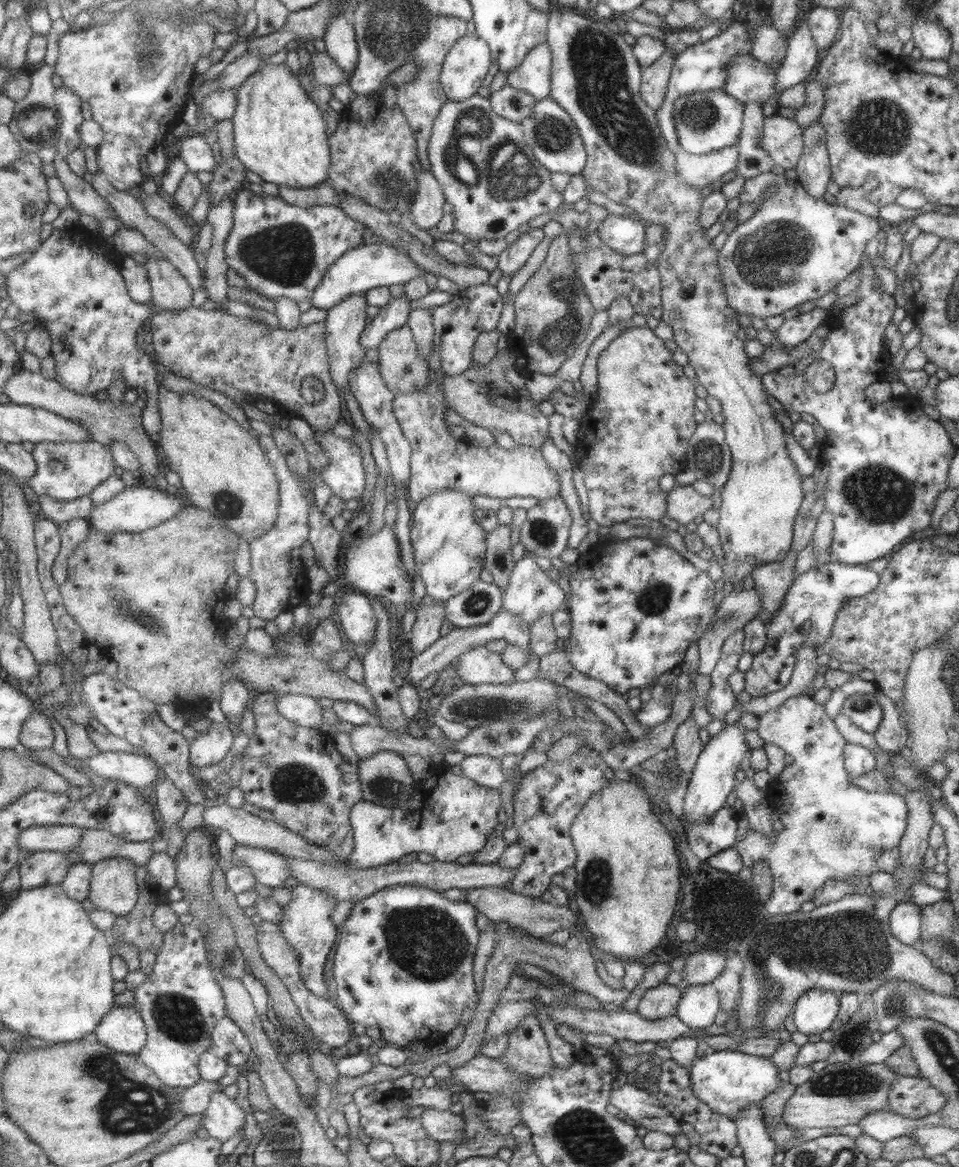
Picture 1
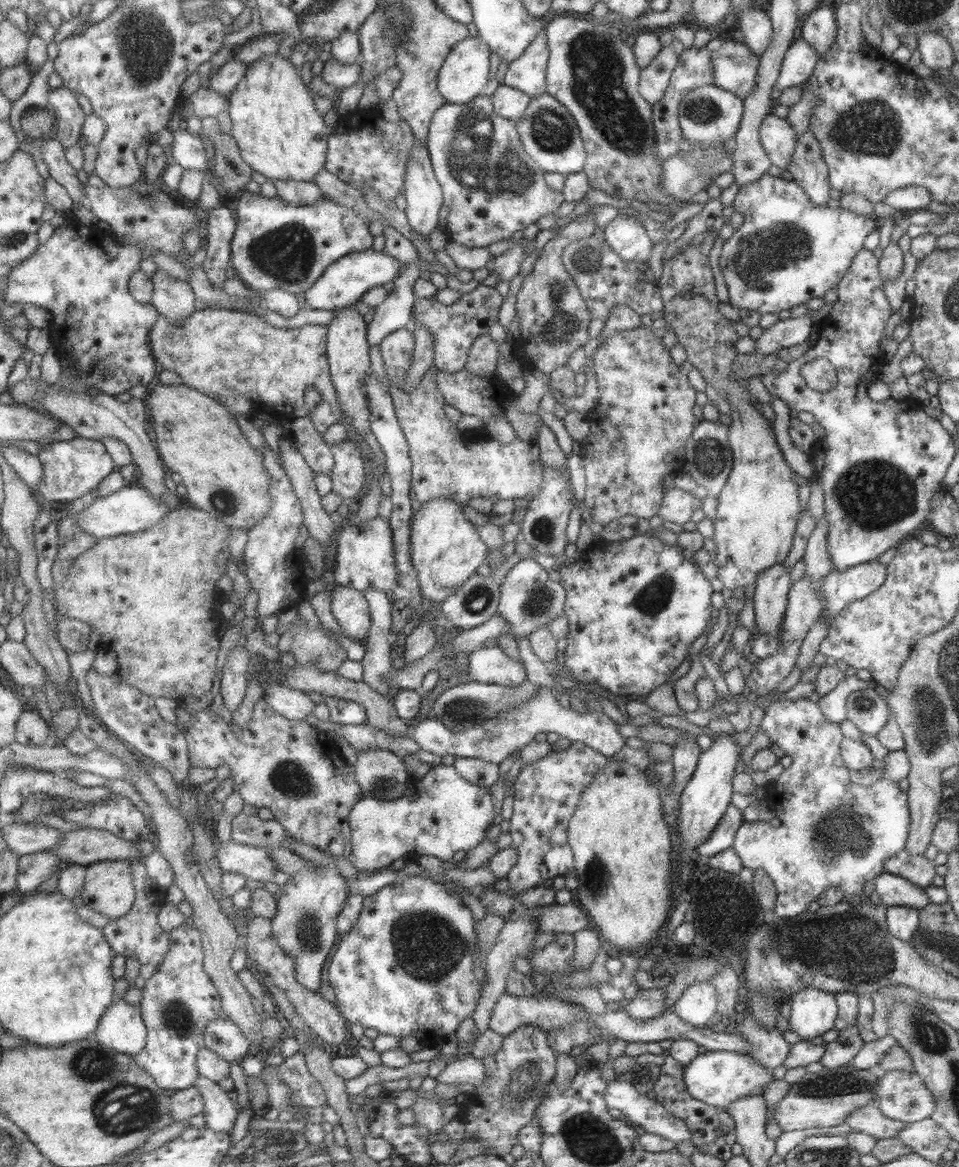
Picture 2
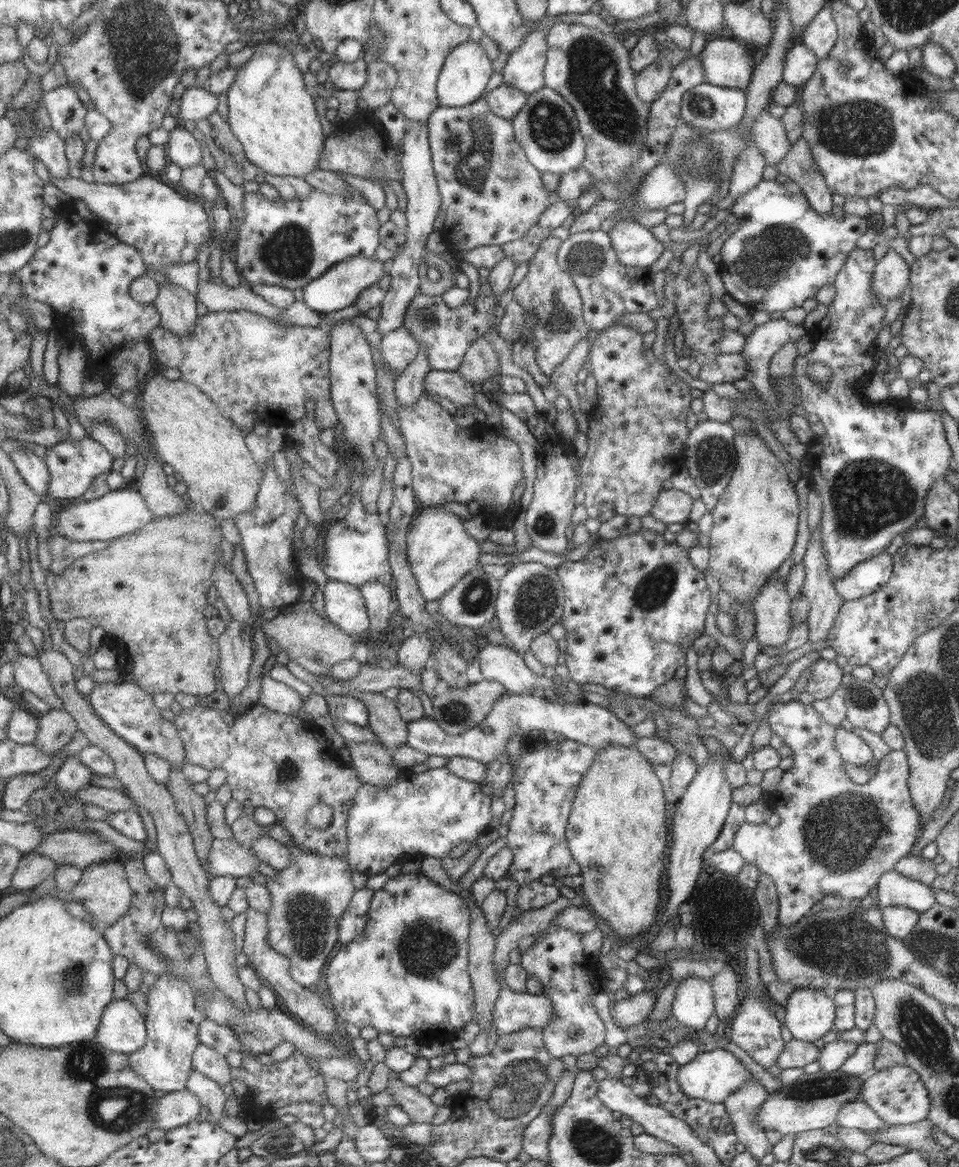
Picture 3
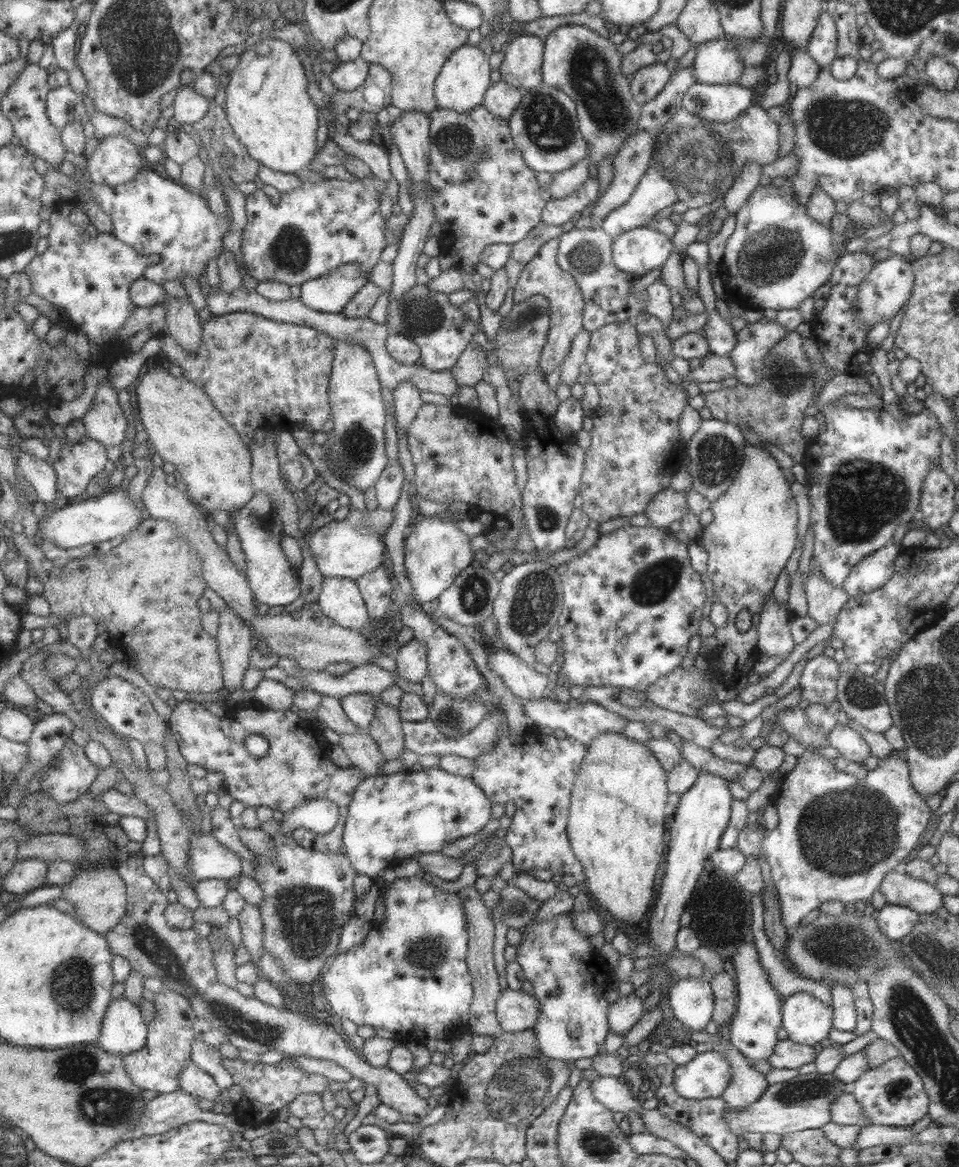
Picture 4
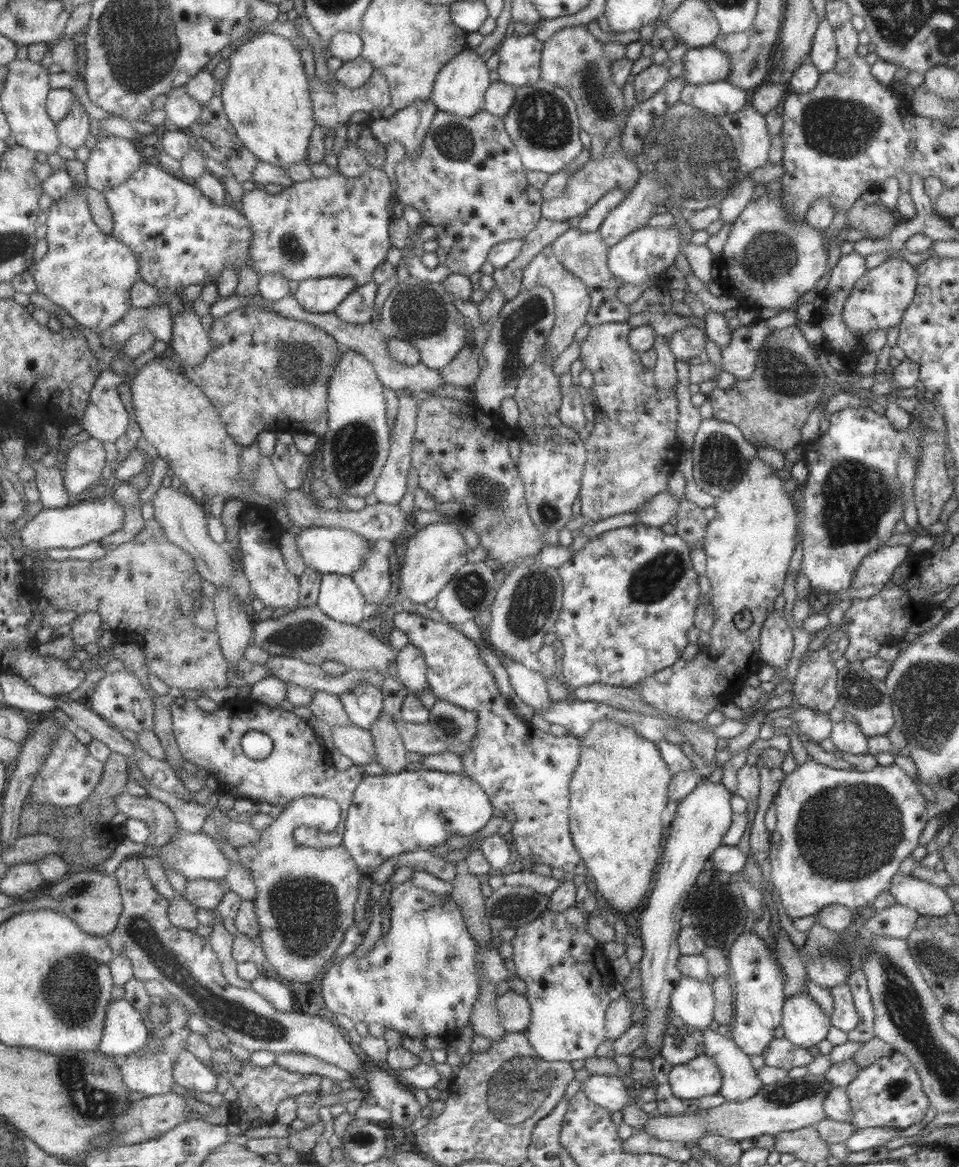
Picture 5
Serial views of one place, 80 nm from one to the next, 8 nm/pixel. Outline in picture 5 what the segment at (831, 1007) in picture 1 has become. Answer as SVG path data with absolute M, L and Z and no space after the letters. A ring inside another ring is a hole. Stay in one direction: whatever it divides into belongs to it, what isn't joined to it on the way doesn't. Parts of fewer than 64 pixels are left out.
M808 994L785 999L781 1014L783 1038L798 1047L809 1048L825 1039L829 1018Z

